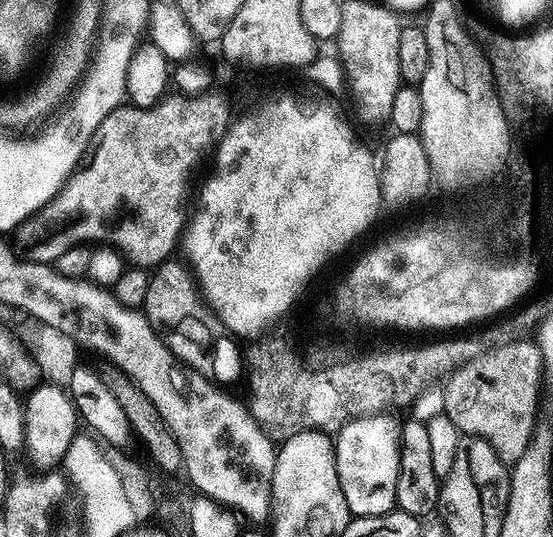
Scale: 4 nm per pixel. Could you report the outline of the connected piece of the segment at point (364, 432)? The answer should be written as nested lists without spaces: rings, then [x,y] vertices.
[[[377,412],[367,418],[354,418],[341,427],[335,435],[338,480],[342,484],[342,496],[346,496],[349,515],[376,517],[379,514],[390,513],[396,506],[396,480],[398,478],[398,460],[400,459],[398,422],[386,417],[388,416],[385,413]]]

